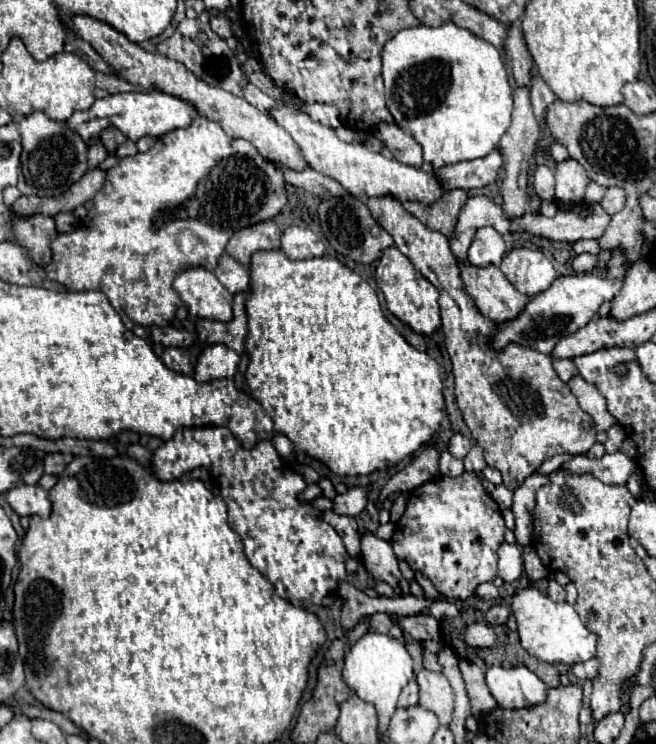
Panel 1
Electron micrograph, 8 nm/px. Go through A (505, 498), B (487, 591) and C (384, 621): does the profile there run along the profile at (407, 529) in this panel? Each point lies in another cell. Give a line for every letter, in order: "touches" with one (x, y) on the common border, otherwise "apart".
A: touches (495, 501)
B: touches (481, 583)
C: apart

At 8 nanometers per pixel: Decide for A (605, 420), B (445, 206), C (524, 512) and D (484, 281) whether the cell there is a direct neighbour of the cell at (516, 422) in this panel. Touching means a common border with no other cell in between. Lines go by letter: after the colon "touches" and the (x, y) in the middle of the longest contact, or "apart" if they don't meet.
A: touches (581, 407)
B: touches (422, 222)
C: touches (523, 481)
D: touches (473, 299)

